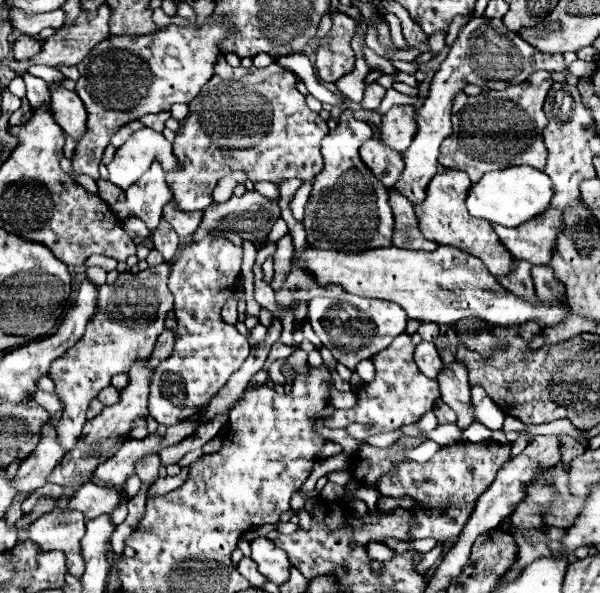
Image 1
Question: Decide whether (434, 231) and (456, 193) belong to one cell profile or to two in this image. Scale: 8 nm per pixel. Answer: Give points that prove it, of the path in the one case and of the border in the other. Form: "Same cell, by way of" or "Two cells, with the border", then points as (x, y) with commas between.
Same cell, by way of (434, 223)

